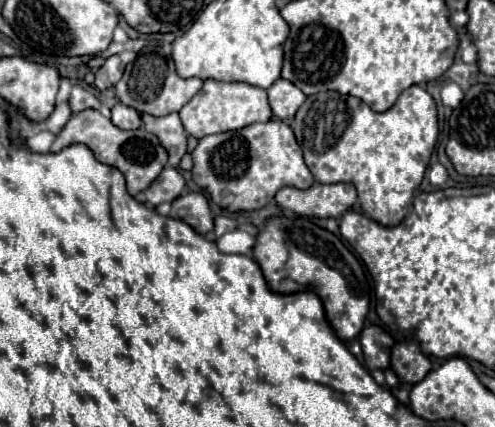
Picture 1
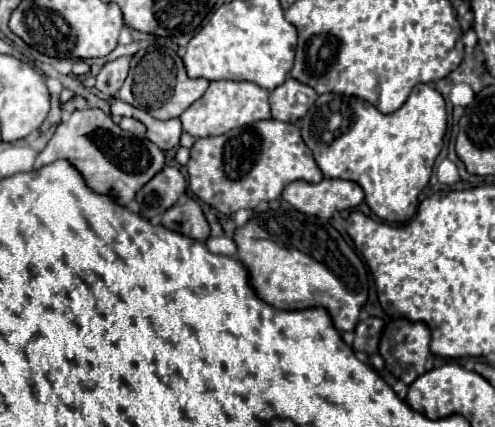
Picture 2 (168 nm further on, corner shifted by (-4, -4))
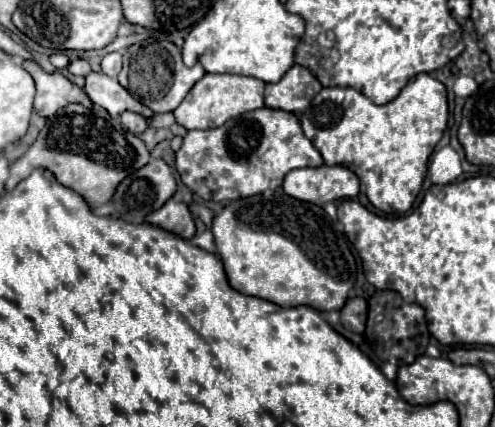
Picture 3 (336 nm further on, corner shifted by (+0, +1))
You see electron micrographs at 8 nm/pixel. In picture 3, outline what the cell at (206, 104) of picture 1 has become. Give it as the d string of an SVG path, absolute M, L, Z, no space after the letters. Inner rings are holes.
M205 74L185 96L185 100L175 108L177 124L187 130L207 130L219 128L227 120L237 118L239 114L247 114L263 108L263 88L265 84L253 76L241 74Z

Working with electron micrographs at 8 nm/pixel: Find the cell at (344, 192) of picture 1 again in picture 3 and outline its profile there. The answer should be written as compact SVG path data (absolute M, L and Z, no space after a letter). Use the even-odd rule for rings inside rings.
M317 166L317 168L301 168L301 170L291 170L285 176L283 190L291 194L293 198L299 198L303 202L315 202L317 206L323 206L325 202L335 202L335 200L345 200L345 198L355 198L359 194L359 178L343 166Z

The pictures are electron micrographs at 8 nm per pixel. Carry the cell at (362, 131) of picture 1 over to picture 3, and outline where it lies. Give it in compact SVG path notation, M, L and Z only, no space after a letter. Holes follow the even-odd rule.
M419 74L409 80L401 94L383 106L373 104L367 96L353 88L323 88L311 100L309 108L301 114L301 126L305 136L321 152L327 166L345 166L359 176L359 180L365 184L365 194L369 202L377 210L385 214L405 214L413 206L423 186L429 156L447 126L447 94L445 86L429 74Z

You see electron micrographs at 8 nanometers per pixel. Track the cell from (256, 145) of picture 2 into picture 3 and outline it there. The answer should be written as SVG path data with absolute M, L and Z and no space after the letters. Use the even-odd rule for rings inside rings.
M271 108L231 118L213 130L189 130L177 152L177 172L183 184L211 202L239 200L263 194L265 190L277 190L291 170L321 164L323 158L305 138L297 116Z

